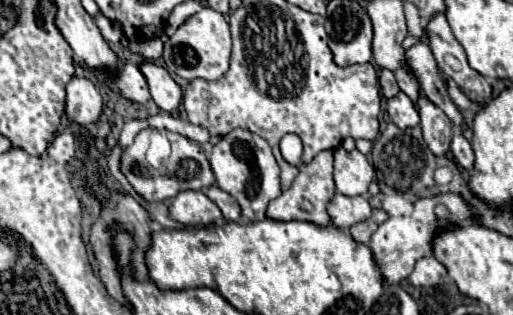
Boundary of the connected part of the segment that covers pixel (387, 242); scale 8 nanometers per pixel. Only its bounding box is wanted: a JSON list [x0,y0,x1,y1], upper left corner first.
[368,194,472,284]

